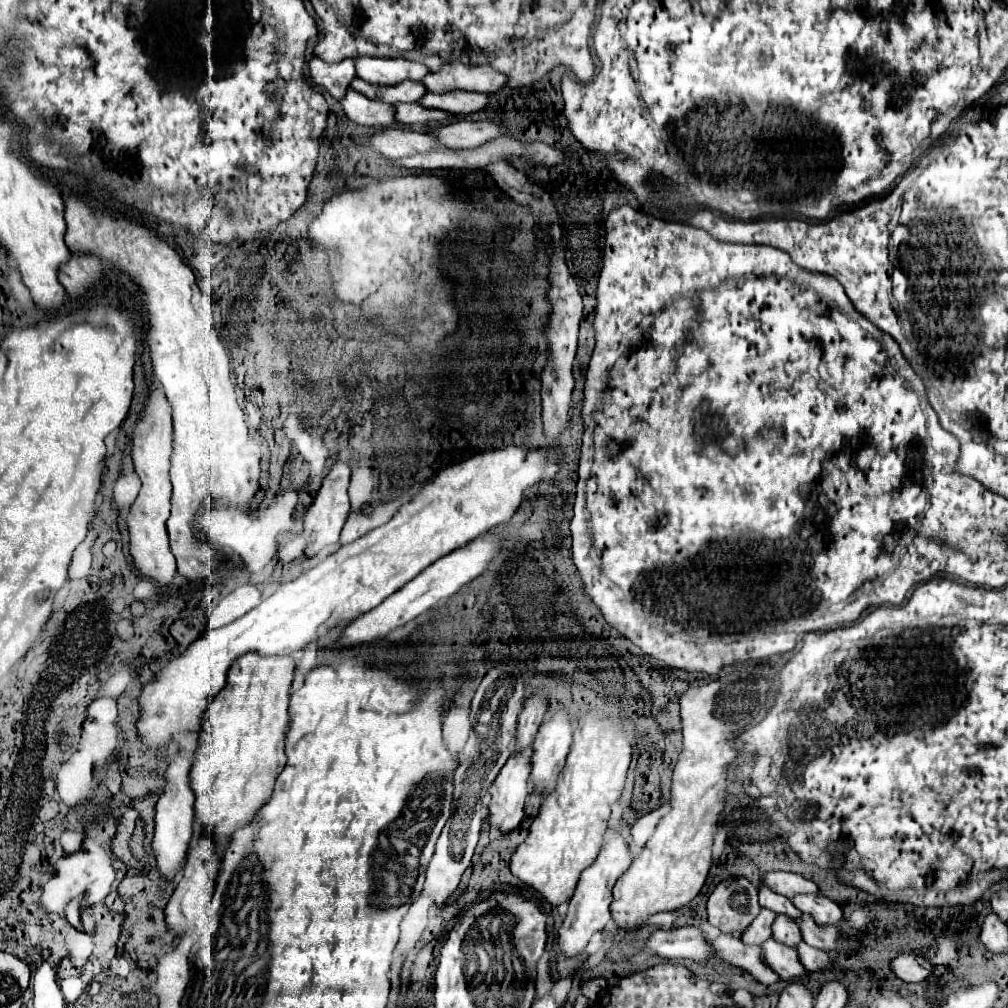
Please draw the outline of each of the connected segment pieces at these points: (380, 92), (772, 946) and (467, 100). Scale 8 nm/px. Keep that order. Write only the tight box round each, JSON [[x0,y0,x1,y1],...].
[[351,78,427,102],[761,938,807,980],[419,90,487,114]]

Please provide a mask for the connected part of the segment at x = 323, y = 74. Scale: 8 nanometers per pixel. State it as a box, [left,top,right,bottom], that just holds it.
[307,58,355,100]

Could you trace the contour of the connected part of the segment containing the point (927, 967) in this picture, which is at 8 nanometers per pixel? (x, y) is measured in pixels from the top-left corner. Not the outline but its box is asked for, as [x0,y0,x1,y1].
[891,952,933,982]

